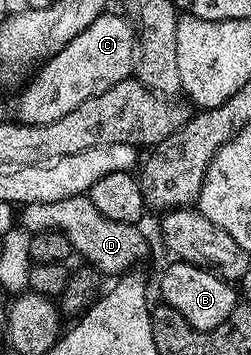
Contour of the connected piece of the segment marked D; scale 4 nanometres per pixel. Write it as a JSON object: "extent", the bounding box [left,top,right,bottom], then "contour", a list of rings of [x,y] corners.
{"extent":[18,194,148,278],"contour":[[[85,194],[83,196],[71,196],[70,198],[62,198],[58,202],[38,202],[37,204],[26,204],[23,205],[22,211],[18,216],[18,224],[22,229],[25,228],[25,233],[31,234],[34,232],[45,232],[46,230],[54,230],[55,232],[61,232],[62,234],[66,234],[66,238],[70,238],[70,242],[72,243],[72,251],[73,253],[85,256],[87,263],[91,265],[93,268],[97,268],[101,274],[107,274],[108,272],[112,275],[112,278],[119,277],[121,274],[127,273],[129,270],[135,269],[137,267],[136,263],[139,262],[140,259],[143,258],[144,255],[148,252],[148,244],[144,241],[144,236],[139,231],[141,230],[137,225],[127,224],[126,222],[110,222],[110,218],[106,218],[102,214],[98,214],[98,206],[94,206],[94,202],[90,202],[90,198]]]}

